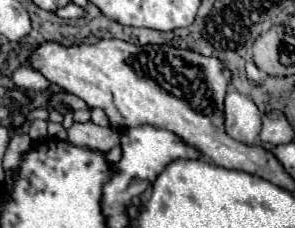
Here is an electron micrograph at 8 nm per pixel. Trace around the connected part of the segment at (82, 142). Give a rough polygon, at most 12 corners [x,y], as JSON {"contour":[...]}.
{"contour":[[75,122],[67,142],[109,152],[119,144],[115,128]]}

